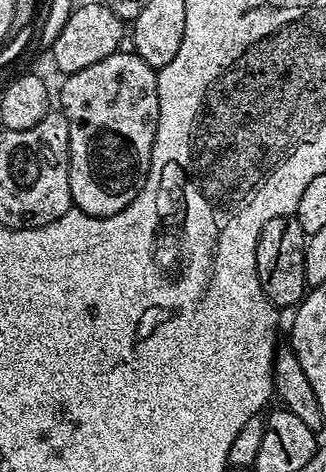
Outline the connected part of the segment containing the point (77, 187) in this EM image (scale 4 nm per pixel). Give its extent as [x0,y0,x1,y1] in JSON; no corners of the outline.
[59,49,159,219]

